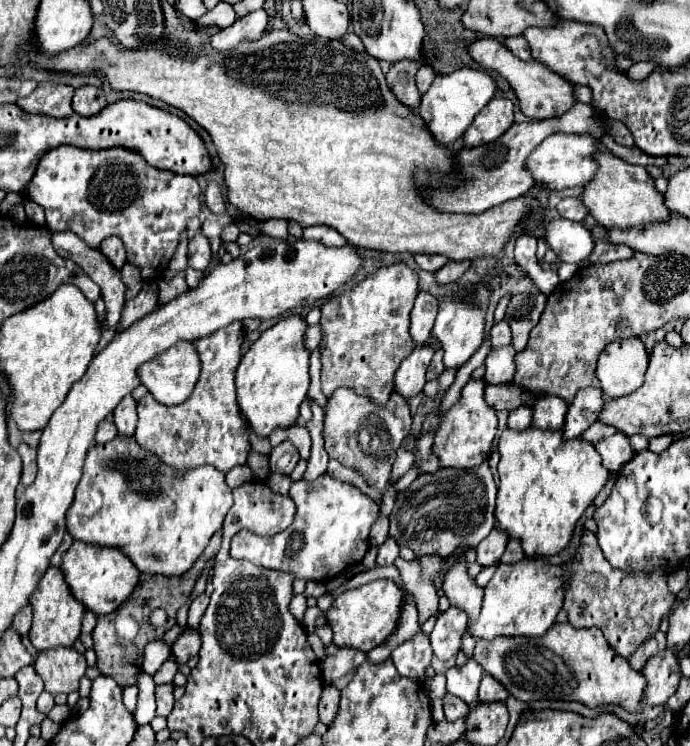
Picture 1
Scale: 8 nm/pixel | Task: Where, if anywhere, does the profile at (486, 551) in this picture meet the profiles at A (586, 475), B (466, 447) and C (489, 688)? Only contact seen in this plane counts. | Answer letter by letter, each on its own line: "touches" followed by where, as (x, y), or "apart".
A: touches (503, 531)
B: apart
C: apart

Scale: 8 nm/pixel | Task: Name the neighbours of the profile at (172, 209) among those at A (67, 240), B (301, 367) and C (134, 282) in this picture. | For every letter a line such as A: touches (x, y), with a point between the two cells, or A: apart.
A: touches (77, 237)
B: apart
C: touches (137, 267)

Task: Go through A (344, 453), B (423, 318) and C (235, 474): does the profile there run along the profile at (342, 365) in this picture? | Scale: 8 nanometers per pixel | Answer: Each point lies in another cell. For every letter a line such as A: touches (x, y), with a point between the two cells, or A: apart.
A: touches (362, 396)
B: touches (410, 321)
C: apart

